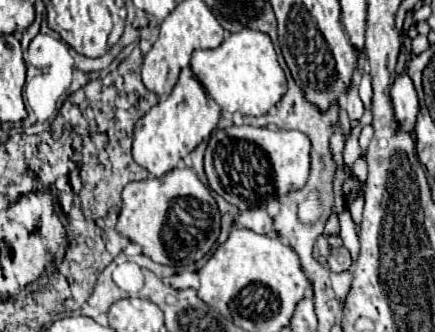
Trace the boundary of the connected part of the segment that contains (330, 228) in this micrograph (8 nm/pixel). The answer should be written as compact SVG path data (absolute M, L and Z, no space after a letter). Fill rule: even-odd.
M333 206L333 212L331 216L327 218L325 222L325 230L323 230L323 238L327 240L329 236L337 236L339 234L339 218L337 218L337 212L335 212L335 206Z

